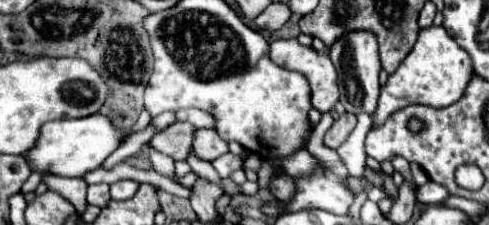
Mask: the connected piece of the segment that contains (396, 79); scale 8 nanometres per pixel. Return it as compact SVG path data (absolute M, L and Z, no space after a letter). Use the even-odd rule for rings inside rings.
M443 26L423 28L405 62L399 64L393 74L389 74L389 80L381 88L377 110L373 114L373 128L379 128L395 110L401 110L409 104L427 104L433 108L451 106L463 96L471 74L473 68L469 54L447 34Z

